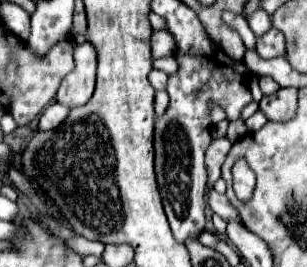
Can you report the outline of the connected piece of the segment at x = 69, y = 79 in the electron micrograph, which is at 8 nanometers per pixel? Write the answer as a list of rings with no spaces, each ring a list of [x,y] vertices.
[[[87,41],[77,45],[75,47],[75,69],[61,83],[57,101],[69,109],[85,105],[95,91],[95,69],[97,69],[95,47]]]

